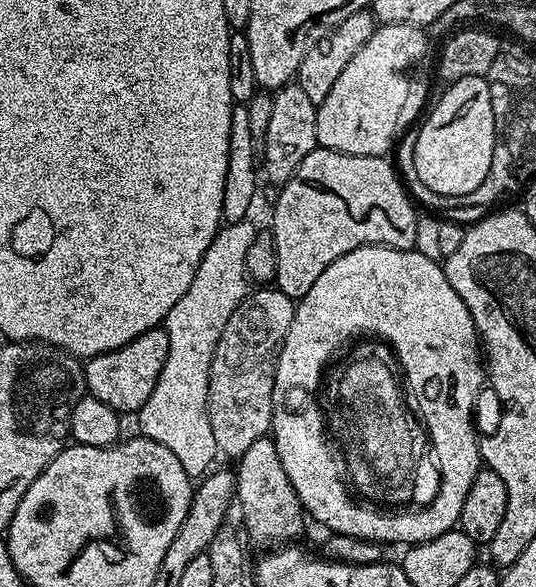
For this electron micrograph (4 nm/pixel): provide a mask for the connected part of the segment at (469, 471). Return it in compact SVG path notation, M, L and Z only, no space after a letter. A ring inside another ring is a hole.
M359 247L338 257L338 261L331 263L320 274L318 281L310 285L310 293L303 295L296 303L294 321L290 321L290 329L284 338L274 373L270 437L278 449L278 461L282 461L282 469L286 469L286 477L290 477L290 485L294 485L294 493L298 493L298 501L307 518L311 522L313 519L314 522L321 523L325 532L333 535L381 545L434 541L434 537L442 537L442 533L453 530L460 522L466 493L470 493L470 485L474 485L474 477L482 469L480 439L476 435L475 425L472 424L472 410L476 407L480 386L485 386L485 383L486 367L482 362L480 336L476 334L476 326L462 297L454 293L450 281L446 281L443 266L437 260L426 257L415 249L403 251L393 247ZM359 335L377 335L396 350L407 398L414 411L416 406L416 411L428 430L432 451L436 454L440 488L437 489L436 496L417 511L385 509L359 498L352 499L353 492L346 478L345 460L326 434L326 415L318 394L326 375L324 366L331 361L332 354L343 343L348 343Z

